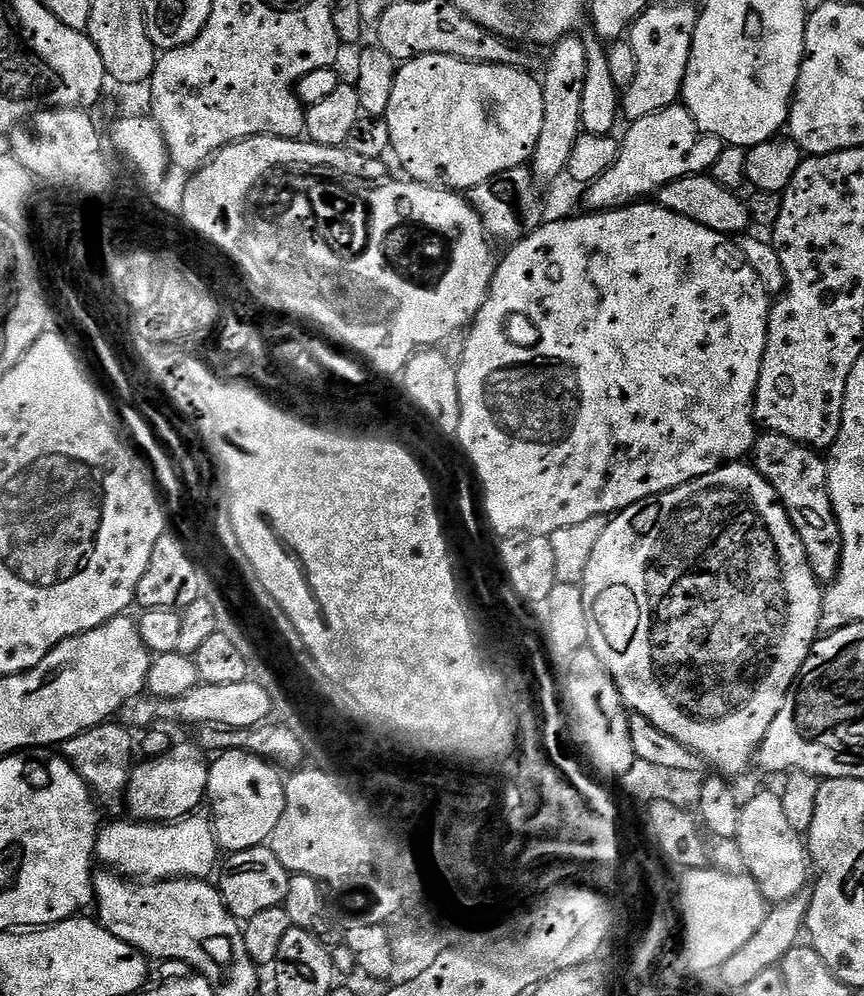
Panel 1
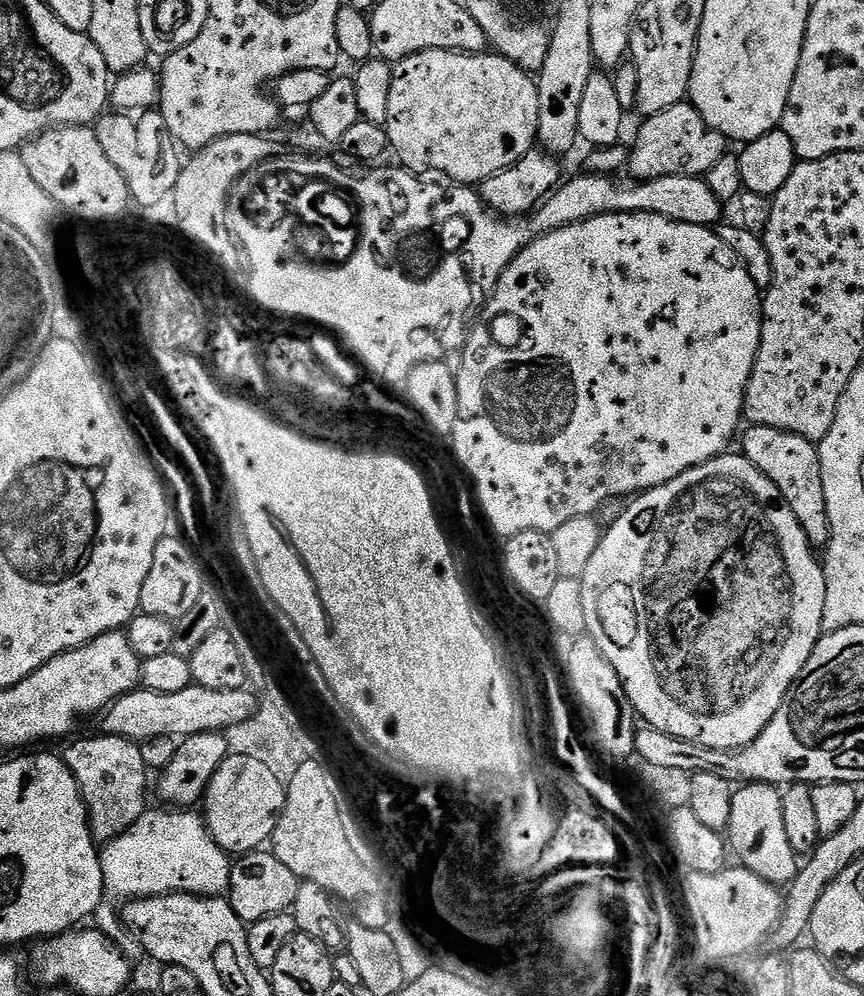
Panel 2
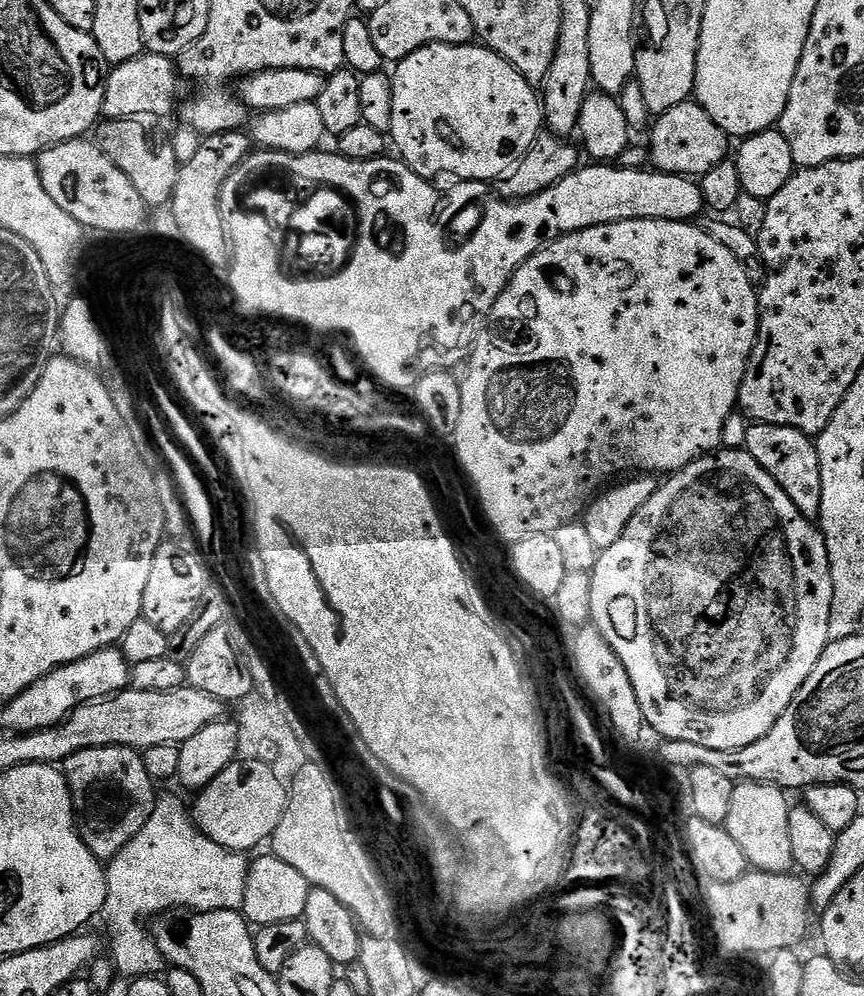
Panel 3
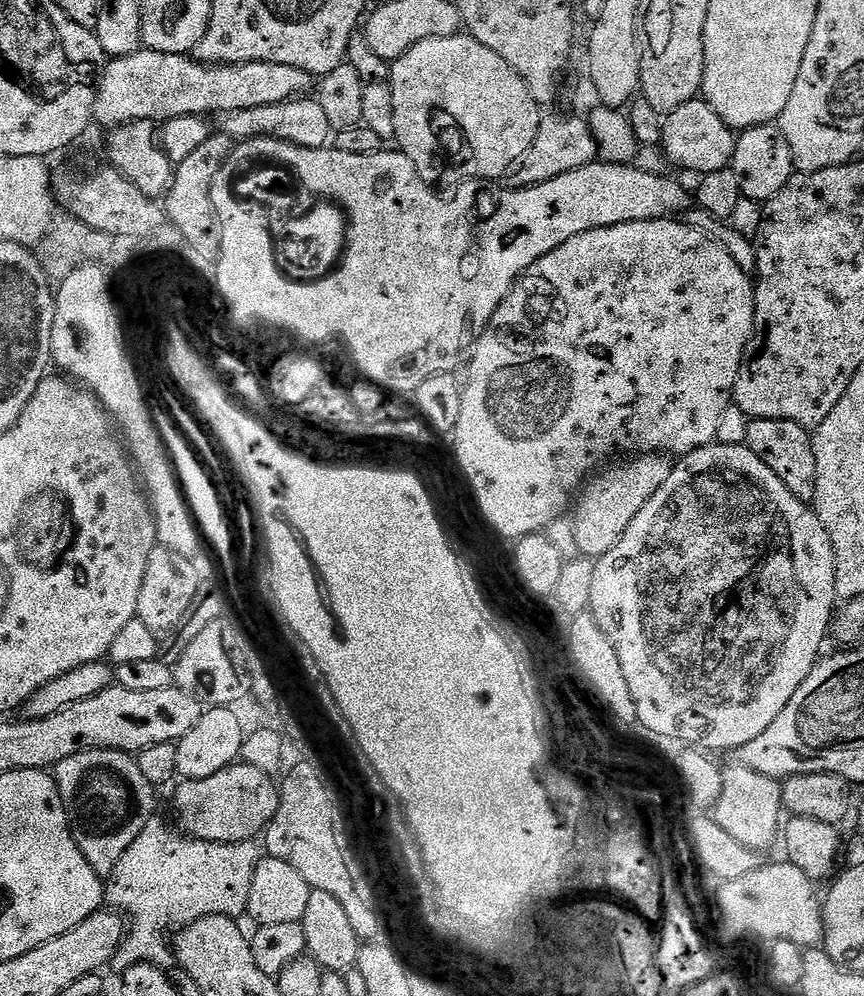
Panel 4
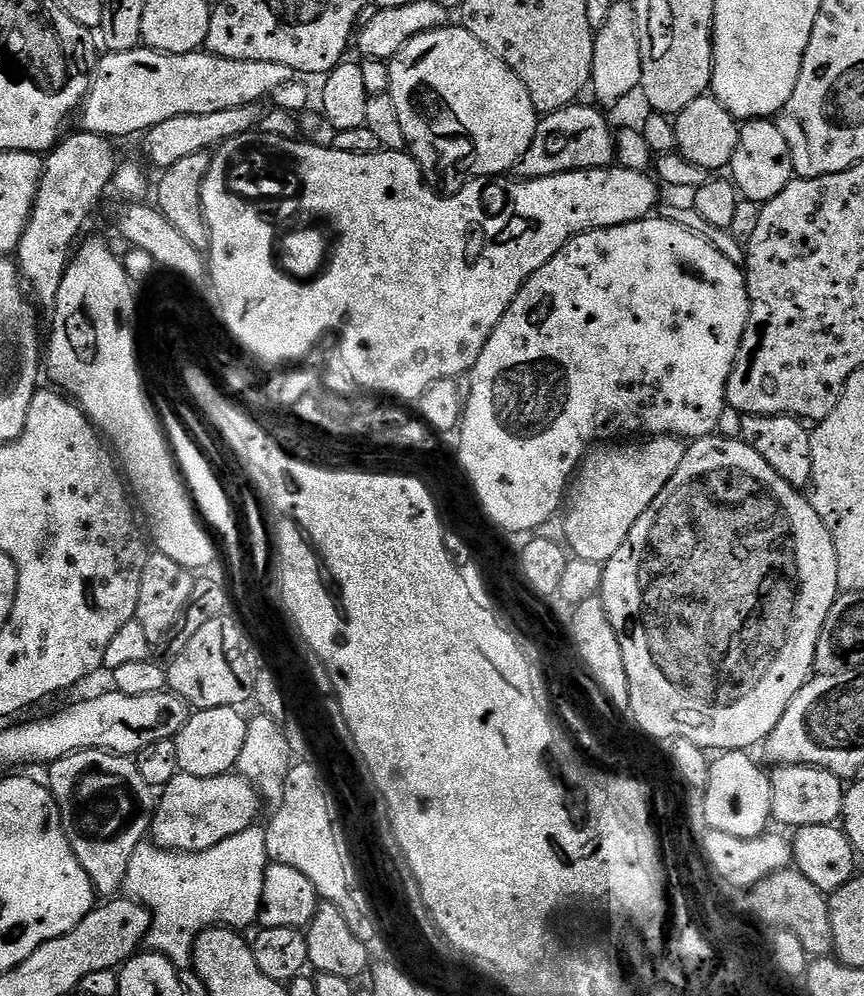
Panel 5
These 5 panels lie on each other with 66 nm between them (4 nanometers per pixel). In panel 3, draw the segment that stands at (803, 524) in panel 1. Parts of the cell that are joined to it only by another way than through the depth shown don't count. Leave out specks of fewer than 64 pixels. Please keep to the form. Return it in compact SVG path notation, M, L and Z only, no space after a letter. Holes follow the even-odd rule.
M773 424L747 425L744 432L743 451L748 452L782 490L798 506L798 510L807 520L815 521L822 510L822 470L818 462L816 440L802 430L794 430L790 426L774 426Z

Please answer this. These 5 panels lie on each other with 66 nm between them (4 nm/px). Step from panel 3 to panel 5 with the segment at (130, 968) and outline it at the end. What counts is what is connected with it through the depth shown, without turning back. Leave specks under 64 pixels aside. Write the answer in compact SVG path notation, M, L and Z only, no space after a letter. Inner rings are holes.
M253 826L201 852L170 852L152 842L138 845L126 870L123 891L152 913L147 947L170 958L174 967L188 970L193 967L193 945L201 932L219 927L245 930L255 925L270 863L264 834L263 827Z

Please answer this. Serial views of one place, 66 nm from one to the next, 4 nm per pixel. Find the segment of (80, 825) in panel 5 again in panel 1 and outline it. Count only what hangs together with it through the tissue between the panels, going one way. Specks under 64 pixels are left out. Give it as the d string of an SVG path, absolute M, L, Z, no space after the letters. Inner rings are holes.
M105 722L70 738L62 746L62 755L72 763L72 769L87 782L88 787L103 803L105 800L112 808L119 804L121 807L122 797L128 790L128 778L134 767L134 736L132 740L131 734L133 735L123 723Z

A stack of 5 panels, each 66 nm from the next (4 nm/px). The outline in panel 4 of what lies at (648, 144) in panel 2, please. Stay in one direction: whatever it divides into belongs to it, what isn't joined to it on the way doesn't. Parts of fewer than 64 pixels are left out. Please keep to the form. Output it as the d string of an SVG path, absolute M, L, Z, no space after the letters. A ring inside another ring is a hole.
M697 98L678 106L678 110L667 113L664 133L660 139L669 165L685 168L688 172L703 174L729 167L736 149L737 133L714 114L714 110L703 98Z

